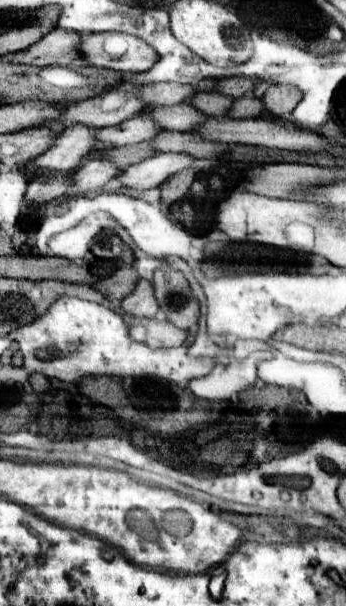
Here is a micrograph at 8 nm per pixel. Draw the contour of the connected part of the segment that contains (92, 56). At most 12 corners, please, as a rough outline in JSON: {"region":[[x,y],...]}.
{"region":[[86,33],[88,65],[146,71],[158,57],[128,33]]}

